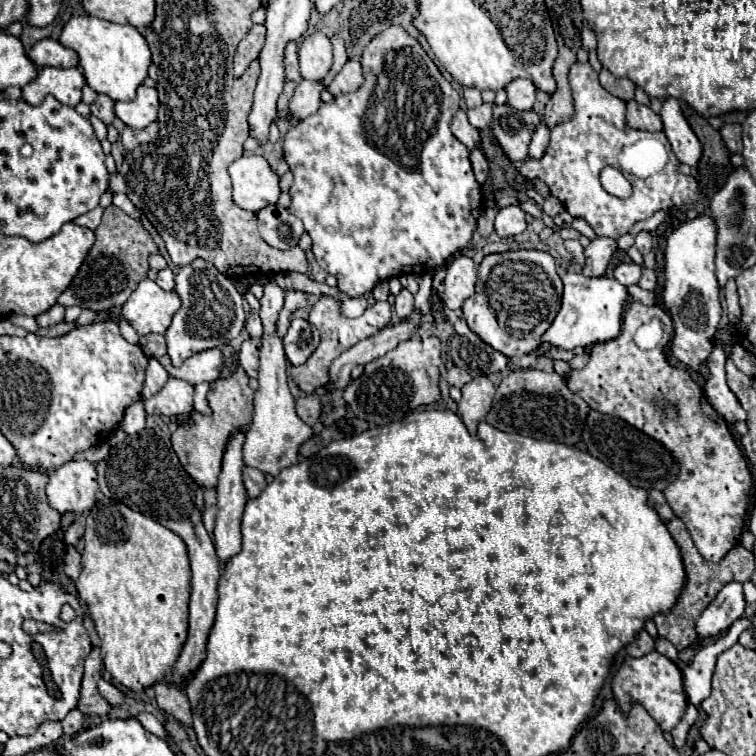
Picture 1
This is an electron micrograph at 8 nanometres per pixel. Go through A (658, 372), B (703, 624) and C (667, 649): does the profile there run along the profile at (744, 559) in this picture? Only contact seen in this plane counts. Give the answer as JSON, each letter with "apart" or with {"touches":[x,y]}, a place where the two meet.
{"A":{"touches":[696,546]},"B":{"touches":[710,602]},"C":{"touches":[671,643]}}

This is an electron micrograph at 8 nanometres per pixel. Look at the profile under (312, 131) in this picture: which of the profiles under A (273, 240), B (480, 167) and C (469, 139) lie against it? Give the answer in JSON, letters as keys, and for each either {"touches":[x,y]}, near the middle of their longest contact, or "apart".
{"A":{"touches":[297,218]},"B":{"touches":[472,169]},"C":{"touches":[453,133]}}

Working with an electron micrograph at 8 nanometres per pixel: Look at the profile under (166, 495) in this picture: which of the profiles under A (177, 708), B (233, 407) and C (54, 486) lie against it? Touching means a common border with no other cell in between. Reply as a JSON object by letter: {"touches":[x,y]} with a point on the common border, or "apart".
{"A":{"touches":[175,685]},"B":{"touches":[181,463]},"C":{"touches":[97,479]}}

